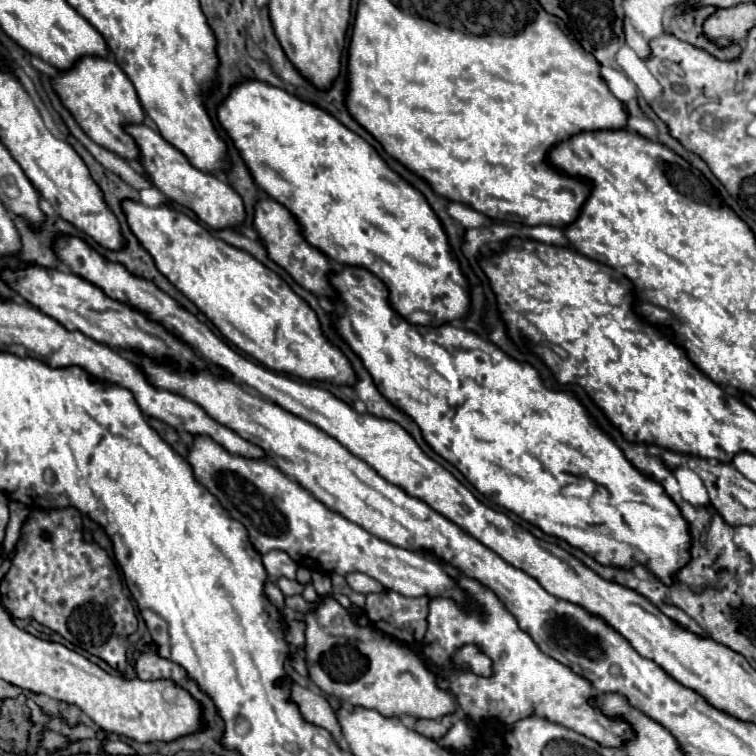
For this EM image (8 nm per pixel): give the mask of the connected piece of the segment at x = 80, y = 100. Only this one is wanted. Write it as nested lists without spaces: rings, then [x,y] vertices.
[[[99,56],[81,58],[71,70],[61,72],[61,78],[53,80],[53,88],[63,100],[63,104],[71,110],[83,132],[93,142],[97,142],[99,146],[117,154],[123,160],[131,160],[131,162],[139,160],[139,146],[125,132],[125,126],[143,124],[145,112],[131,80],[113,60],[99,58]]]

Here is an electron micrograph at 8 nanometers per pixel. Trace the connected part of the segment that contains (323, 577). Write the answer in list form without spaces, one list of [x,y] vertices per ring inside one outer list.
[[[313,572],[313,586],[319,594],[325,594],[325,592],[331,592],[331,580],[327,578],[327,574],[321,574],[321,572]]]

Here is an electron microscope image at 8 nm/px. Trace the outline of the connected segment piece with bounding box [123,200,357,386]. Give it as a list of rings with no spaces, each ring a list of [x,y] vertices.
[[[125,200],[127,222],[139,242],[155,258],[165,274],[239,350],[275,372],[285,372],[303,380],[353,386],[357,376],[347,356],[335,348],[321,330],[313,308],[297,296],[289,284],[251,254],[211,236],[189,216],[169,208],[149,208],[141,202]]]

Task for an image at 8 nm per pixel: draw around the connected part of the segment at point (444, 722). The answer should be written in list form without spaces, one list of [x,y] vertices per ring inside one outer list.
[[[445,716],[445,718],[441,718],[441,722],[437,722],[437,720],[417,720],[417,732],[421,732],[427,738],[441,736],[441,732],[445,732],[445,728],[449,728],[451,718],[453,716]]]

